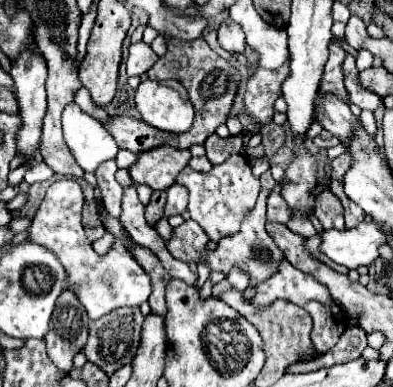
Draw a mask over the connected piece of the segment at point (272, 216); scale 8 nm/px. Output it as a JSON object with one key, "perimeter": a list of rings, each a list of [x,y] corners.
{"perimeter":[[[280,184],[274,186],[270,198],[268,198],[268,220],[270,222],[288,222],[290,214],[288,214],[288,206],[286,202],[280,198]]]}

